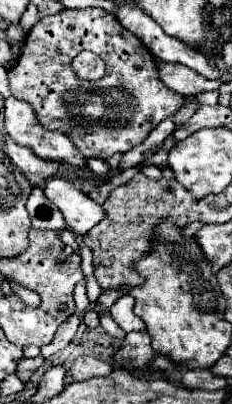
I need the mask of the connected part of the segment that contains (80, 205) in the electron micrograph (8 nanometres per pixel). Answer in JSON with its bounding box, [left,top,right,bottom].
[43,175,105,235]

